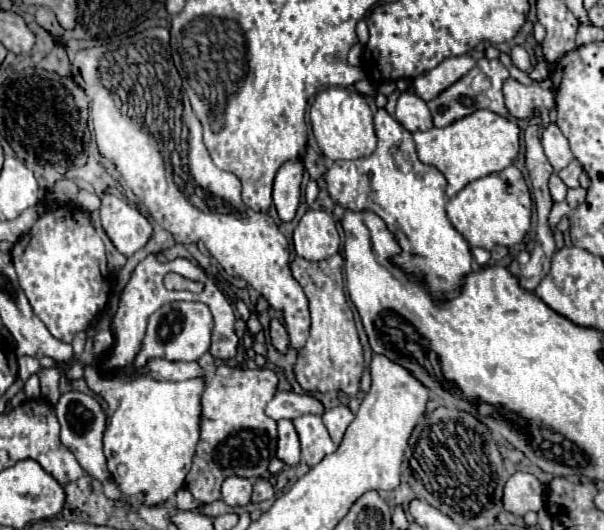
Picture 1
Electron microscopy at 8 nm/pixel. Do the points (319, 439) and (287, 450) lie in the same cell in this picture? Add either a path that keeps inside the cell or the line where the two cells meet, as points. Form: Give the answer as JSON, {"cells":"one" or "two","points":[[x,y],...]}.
{"cells":"two","points":[[293,420],[294,427],[298,432],[298,437],[301,443],[301,460]]}

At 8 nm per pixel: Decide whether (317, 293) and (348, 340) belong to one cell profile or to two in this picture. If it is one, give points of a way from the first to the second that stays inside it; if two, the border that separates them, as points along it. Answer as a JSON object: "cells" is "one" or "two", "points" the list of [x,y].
{"cells":"one","points":[[326,302]]}

